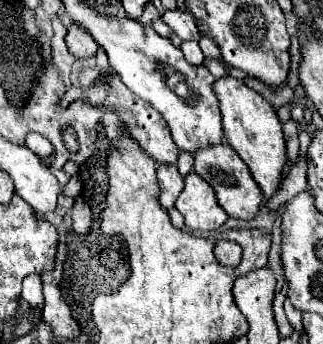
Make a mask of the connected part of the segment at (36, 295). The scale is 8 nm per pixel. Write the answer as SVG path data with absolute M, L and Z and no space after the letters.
M30 274L24 278L24 288L22 288L22 300L30 304L30 308L40 316L44 308L44 294L42 294L42 280L38 274Z

